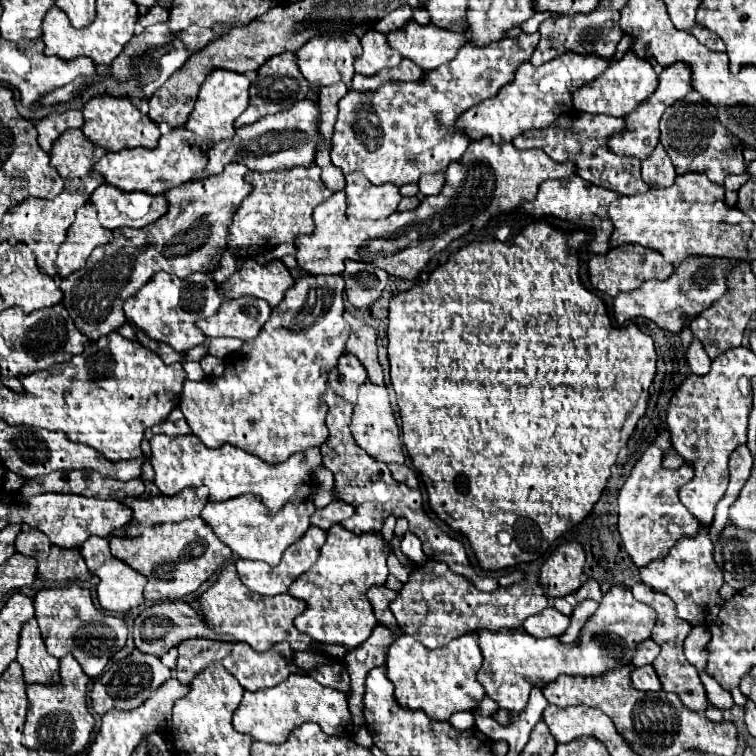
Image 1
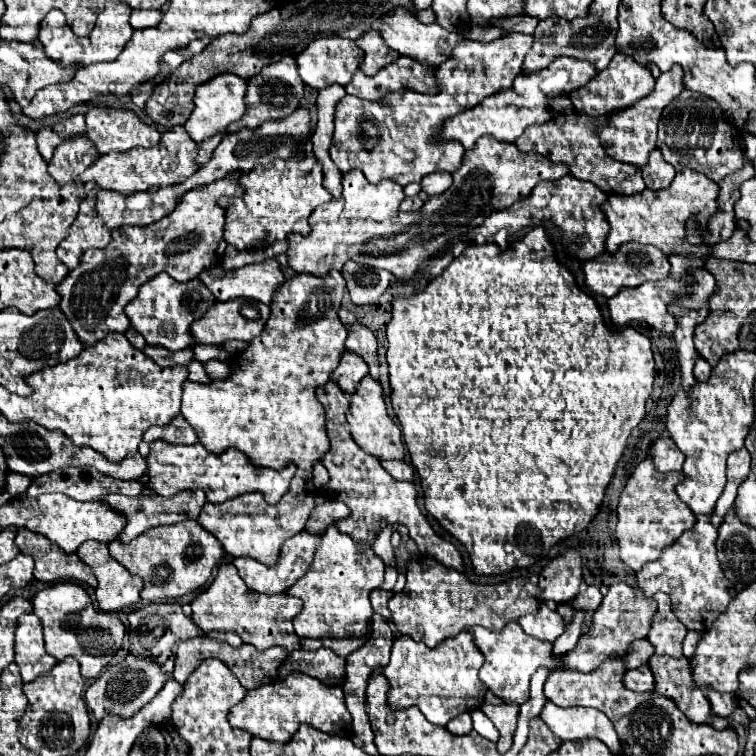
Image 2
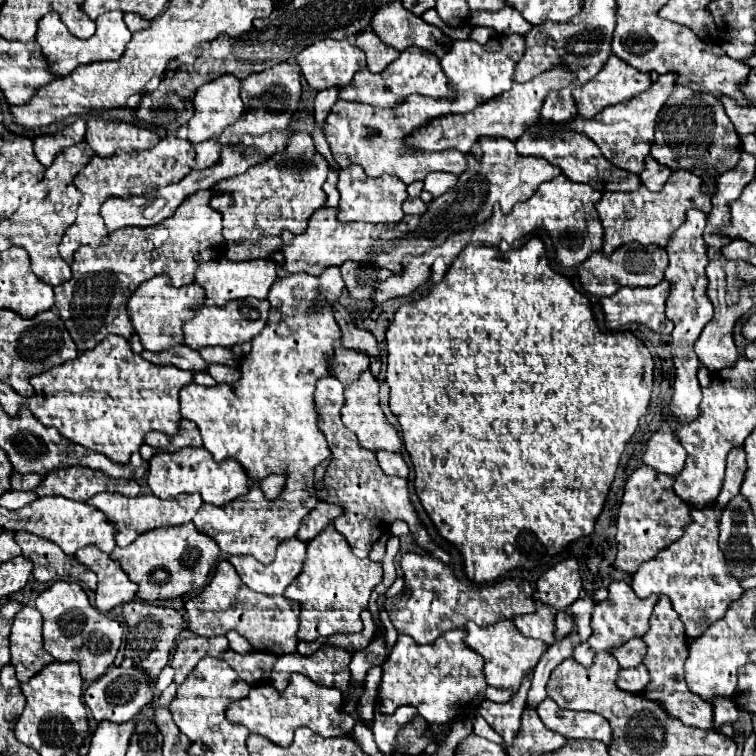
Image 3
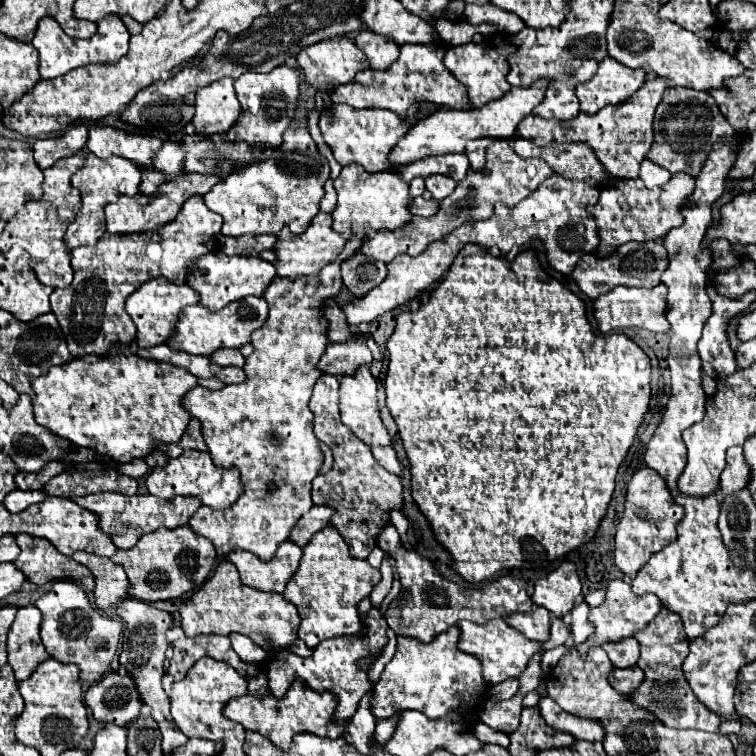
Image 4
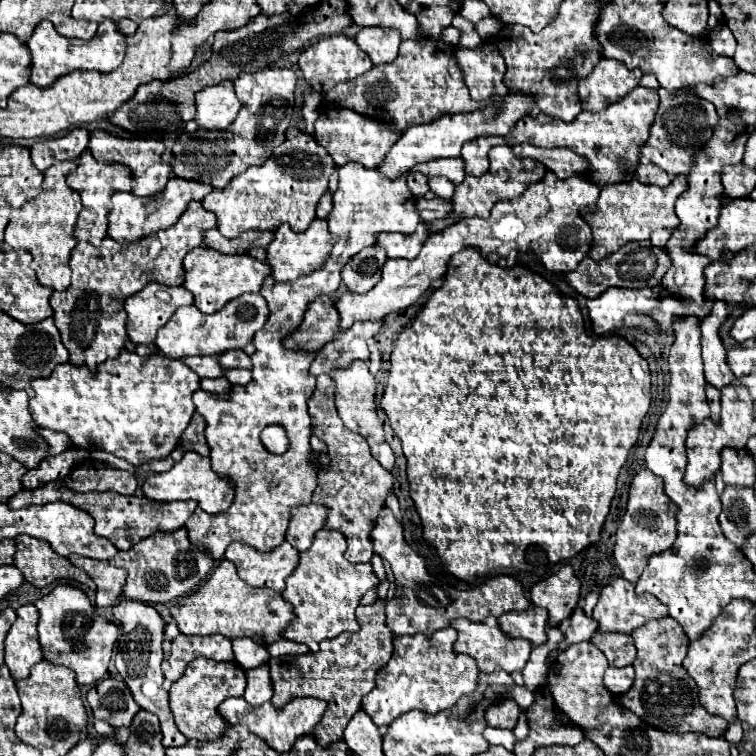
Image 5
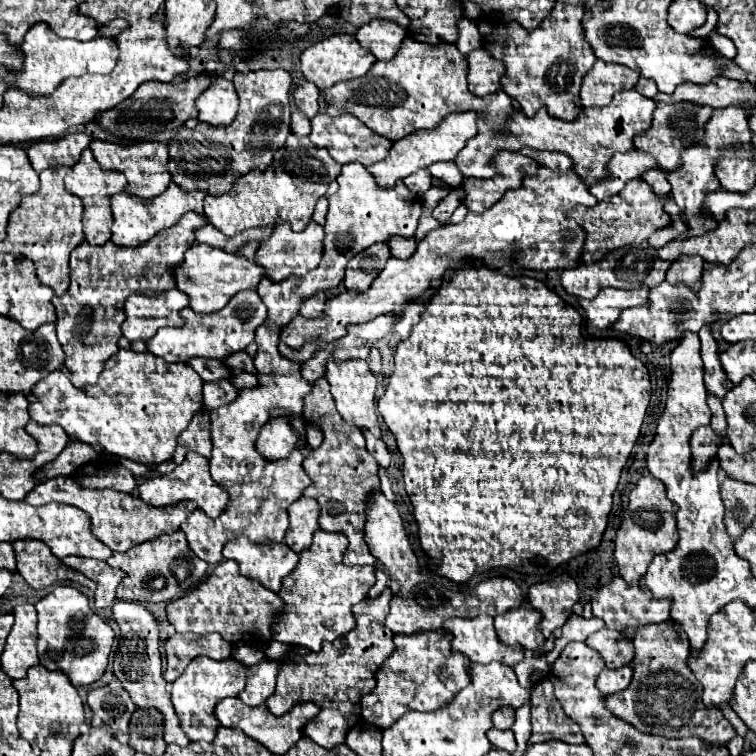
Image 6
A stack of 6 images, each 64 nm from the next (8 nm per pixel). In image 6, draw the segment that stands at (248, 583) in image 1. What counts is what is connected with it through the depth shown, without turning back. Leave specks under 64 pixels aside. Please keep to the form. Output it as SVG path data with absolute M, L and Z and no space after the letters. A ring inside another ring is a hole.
M232 538L224 546L224 558L232 558L240 566L240 574L258 580L272 592L280 590L282 578L298 564L298 554L285 542L252 542L248 538Z

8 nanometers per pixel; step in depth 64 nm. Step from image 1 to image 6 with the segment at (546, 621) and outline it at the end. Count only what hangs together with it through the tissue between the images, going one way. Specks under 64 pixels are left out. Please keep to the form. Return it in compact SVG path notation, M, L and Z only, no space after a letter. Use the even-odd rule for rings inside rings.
M522 602L522 608L508 610L494 618L494 628L498 640L510 646L522 646L526 652L536 650L544 644L544 636L538 630L540 612L536 612L528 602Z

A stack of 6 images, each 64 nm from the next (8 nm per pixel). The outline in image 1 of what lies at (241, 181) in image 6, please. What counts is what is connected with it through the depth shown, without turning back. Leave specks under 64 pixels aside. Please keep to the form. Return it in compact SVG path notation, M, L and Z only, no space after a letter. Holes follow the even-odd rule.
M316 164L312 168L292 168L288 172L250 172L248 180L254 186L252 194L236 208L228 228L228 250L236 258L258 256L274 244L292 242L300 234L312 234L312 210L332 196L320 180L320 168Z

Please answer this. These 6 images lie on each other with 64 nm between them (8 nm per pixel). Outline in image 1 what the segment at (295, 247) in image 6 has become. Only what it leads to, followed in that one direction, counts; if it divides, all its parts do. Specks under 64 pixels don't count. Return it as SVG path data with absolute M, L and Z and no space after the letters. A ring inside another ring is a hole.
M482 138L478 142L472 142L468 150L464 152L460 162L450 164L446 170L446 184L438 196L426 196L420 204L420 208L410 210L410 212L394 212L392 216L384 220L358 220L358 218L348 218L346 216L346 194L336 192L332 194L330 200L322 202L320 206L314 208L314 234L312 236L298 236L294 240L296 246L296 262L300 270L308 274L342 274L344 262L346 260L358 260L358 262L370 262L388 274L396 278L406 278L414 280L430 262L432 256L436 256L440 250L444 250L452 240L464 236L466 232L478 232L482 230L494 216L498 214L508 214L512 212L520 200L532 200L538 192L538 186L548 180L548 178L564 178L572 176L576 172L572 162L558 164L550 160L542 150L518 150L508 142L492 142L490 138Z

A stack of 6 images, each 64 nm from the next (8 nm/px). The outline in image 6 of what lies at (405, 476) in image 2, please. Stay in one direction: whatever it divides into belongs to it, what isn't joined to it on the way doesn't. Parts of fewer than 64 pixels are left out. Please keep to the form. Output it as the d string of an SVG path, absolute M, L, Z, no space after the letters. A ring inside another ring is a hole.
M364 432L364 436L366 436L366 448L368 448L368 452L376 458L376 462L378 462L380 466L386 468L386 466L390 464L390 452L388 452L386 444L384 444L380 438L372 436L370 432Z

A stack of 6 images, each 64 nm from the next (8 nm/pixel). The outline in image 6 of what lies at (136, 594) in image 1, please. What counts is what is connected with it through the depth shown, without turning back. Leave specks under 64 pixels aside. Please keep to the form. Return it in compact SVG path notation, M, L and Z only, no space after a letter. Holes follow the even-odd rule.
M68 556L62 562L96 582L96 594L94 594L96 608L100 610L110 608L116 602L116 588L124 578L122 570L110 568L102 560L88 560L88 558L76 558L76 556Z

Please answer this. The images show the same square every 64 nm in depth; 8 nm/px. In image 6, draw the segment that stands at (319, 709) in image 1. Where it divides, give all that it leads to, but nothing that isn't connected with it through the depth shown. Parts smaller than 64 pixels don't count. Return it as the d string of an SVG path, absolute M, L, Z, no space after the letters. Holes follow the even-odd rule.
M224 698L216 710L216 720L222 724L222 726L232 726L232 728L238 728L238 730L244 730L246 736L250 736L252 740L260 742L262 746L266 746L270 752L274 754L284 754L288 752L288 748L292 748L300 738L302 738L302 728L306 726L306 722L310 722L316 714L318 714L318 706L316 704L296 704L288 714L284 716L274 716L266 710L266 706L246 706L240 698Z

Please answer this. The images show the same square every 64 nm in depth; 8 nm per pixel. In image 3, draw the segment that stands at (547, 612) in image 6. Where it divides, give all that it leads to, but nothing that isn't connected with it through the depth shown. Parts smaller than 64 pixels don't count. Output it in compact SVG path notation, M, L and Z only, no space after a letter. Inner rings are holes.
M564 558L538 578L534 600L554 610L566 610L580 596L580 590L582 580L578 574L578 562L574 558Z

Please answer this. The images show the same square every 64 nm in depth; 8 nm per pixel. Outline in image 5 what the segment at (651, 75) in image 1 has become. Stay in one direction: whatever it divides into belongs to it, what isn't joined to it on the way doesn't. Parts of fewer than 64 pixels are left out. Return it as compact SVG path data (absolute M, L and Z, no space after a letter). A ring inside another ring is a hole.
M602 58L600 64L596 64L596 68L578 84L582 110L604 110L608 104L614 104L620 96L636 88L640 84L640 78L640 68L628 70L622 62Z

